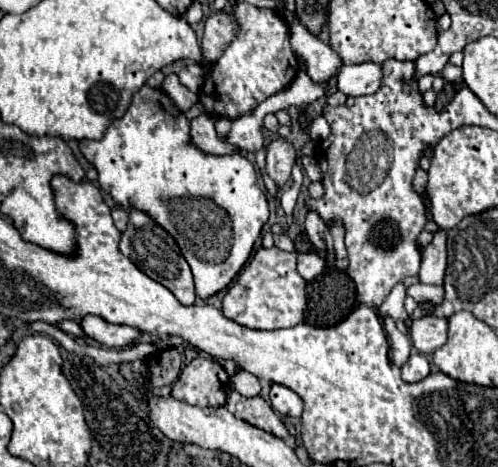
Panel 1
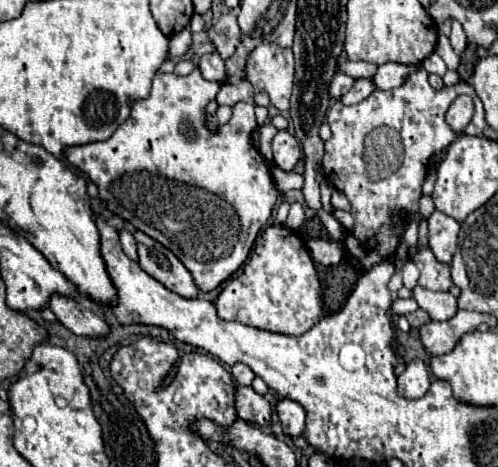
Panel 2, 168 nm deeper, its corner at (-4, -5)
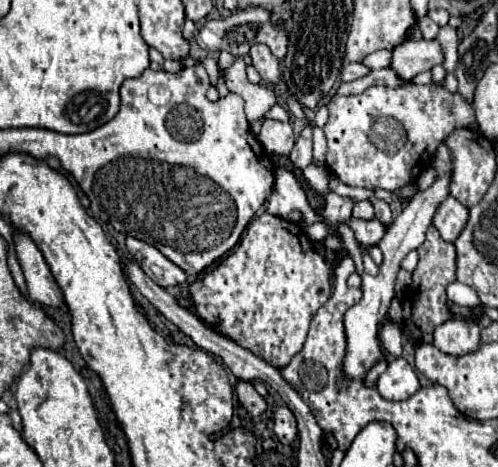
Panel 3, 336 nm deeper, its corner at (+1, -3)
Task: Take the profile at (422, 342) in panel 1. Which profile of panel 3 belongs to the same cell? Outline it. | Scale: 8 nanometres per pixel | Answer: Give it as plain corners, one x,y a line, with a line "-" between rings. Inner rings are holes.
447,320
445,324
435,328
435,340
433,344
453,356
463,356
479,348
481,338
479,338
479,326
465,322
465,320

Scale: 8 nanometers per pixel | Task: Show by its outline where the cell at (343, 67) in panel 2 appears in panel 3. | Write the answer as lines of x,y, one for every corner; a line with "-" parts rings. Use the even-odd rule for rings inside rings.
377,50
377,52
369,54
363,60
363,64
369,66
371,70
379,70
379,68
385,68
385,66
391,64
391,56
393,56
393,52
389,52
389,50

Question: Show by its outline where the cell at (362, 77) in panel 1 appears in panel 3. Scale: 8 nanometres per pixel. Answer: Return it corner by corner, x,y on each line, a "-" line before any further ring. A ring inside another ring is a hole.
437,38
433,40
407,40
405,44
399,44
393,50
393,62
391,68
403,78
411,80
419,72
427,72
437,64
443,64
445,54

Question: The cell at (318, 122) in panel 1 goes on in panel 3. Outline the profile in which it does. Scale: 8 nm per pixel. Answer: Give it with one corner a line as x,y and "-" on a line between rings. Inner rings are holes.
313,128
313,163
318,166
325,165
326,138
321,128

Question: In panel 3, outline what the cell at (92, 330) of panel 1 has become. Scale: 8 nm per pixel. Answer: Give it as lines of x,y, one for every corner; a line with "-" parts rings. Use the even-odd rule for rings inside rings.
13,230
13,244
15,244
15,254
21,264
21,270
25,274
29,300
39,304
59,306
63,302
63,294
57,282
53,280
53,274
47,262
43,260
43,254
37,248
37,244
31,240
29,234
21,230

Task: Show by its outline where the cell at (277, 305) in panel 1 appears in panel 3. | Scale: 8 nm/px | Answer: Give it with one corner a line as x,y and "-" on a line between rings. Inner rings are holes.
263,212
249,222
239,244
217,264
207,268
201,280
195,280
189,286
189,298
193,300
193,310
199,320
205,324
217,324
217,332
225,338
231,338
245,350
261,356
261,360
267,364
285,368
289,360
303,348
311,318
329,300
331,274
333,268
319,252
313,250
309,236
297,224

